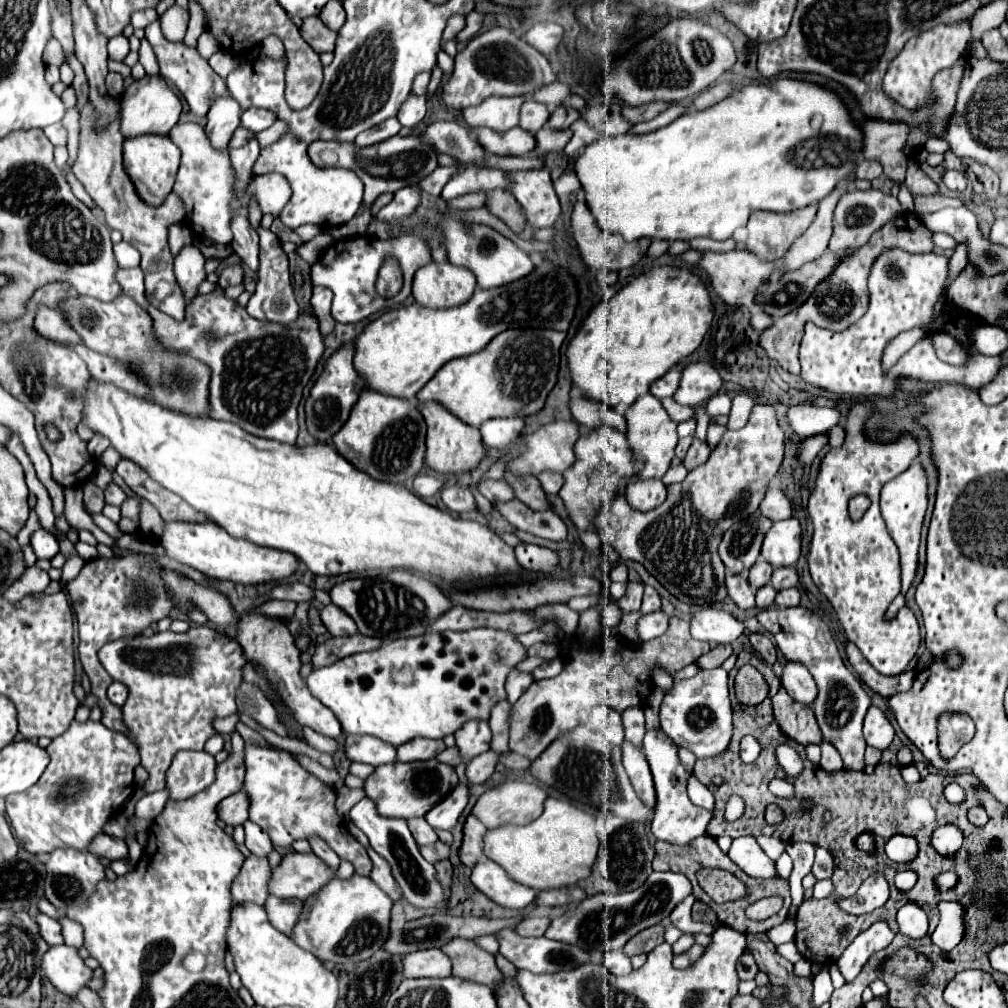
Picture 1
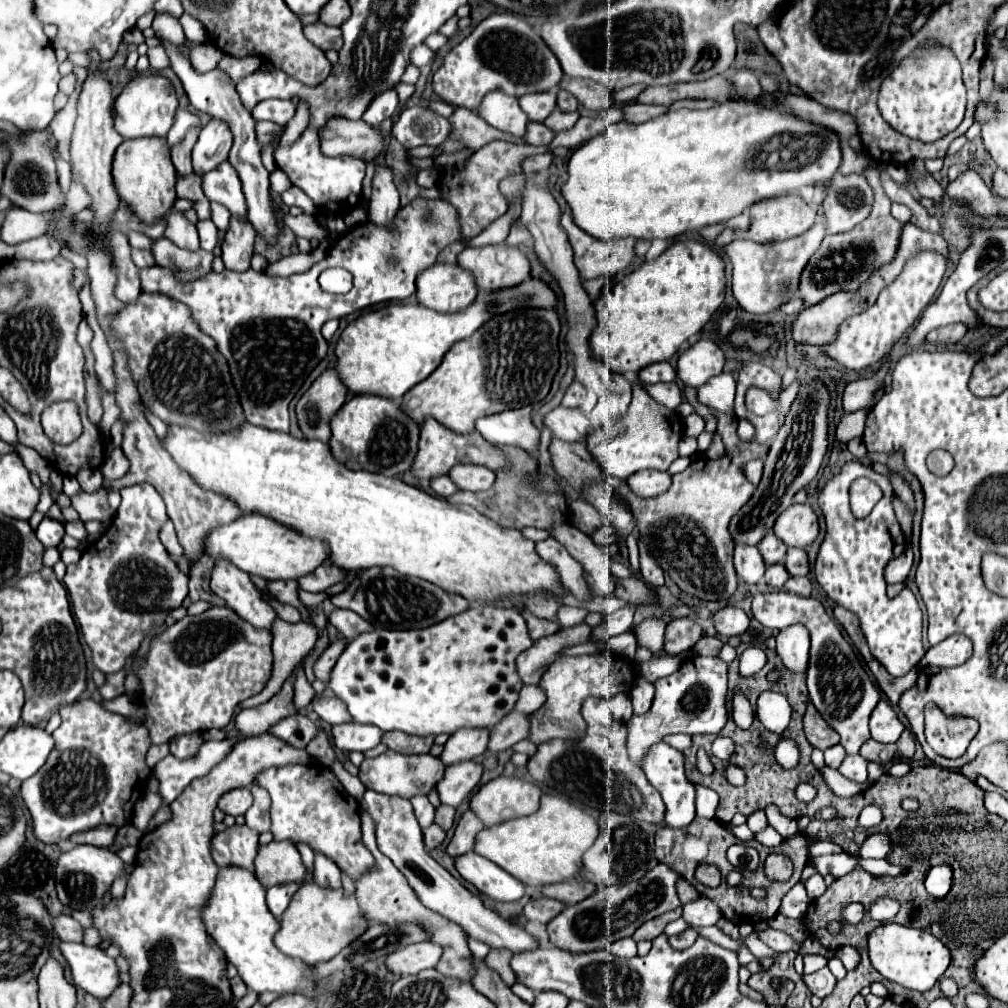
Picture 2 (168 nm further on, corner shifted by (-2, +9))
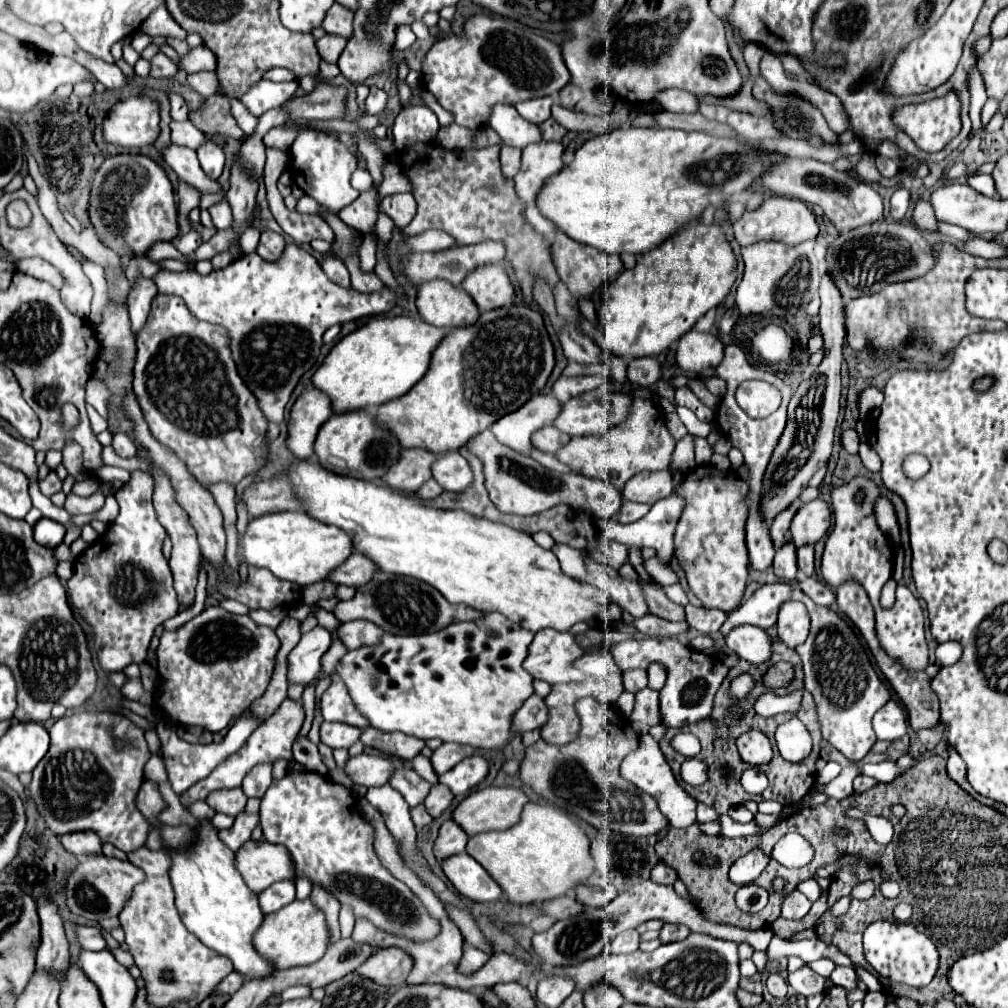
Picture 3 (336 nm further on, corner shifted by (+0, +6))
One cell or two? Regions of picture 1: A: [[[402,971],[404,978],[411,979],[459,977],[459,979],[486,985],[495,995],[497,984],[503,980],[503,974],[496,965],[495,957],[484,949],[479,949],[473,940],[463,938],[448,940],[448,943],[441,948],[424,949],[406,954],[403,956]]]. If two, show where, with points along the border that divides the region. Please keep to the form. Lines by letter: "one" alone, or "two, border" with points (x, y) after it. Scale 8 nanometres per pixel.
A: two, border (441, 948), (451, 962), (452, 975)

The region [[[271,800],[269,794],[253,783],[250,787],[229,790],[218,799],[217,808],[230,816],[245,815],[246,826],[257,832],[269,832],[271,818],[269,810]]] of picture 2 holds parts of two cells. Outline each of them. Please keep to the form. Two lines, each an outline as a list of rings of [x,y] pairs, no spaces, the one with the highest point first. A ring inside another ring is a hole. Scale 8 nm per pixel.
[[[255,783],[250,785],[250,790],[253,803],[245,814],[245,823],[248,828],[260,835],[263,832],[269,832],[271,827],[271,818],[269,816],[271,800],[269,794],[260,786],[255,785]]]
[[[242,787],[224,793],[218,799],[217,808],[220,808],[224,814],[236,817],[245,815],[252,803],[253,797],[250,787]]]

